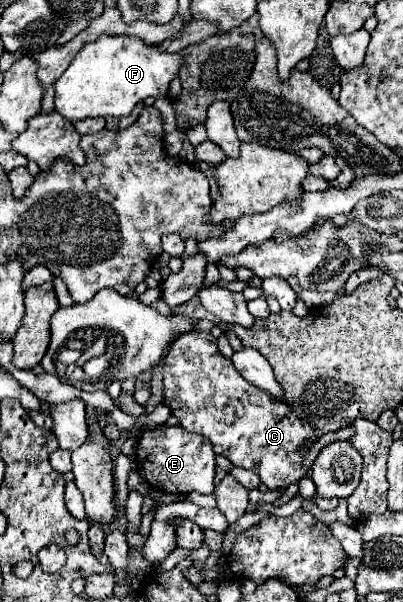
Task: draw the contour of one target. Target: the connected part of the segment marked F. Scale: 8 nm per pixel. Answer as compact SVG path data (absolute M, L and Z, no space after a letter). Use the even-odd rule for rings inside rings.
M103 35L97 41L85 43L65 73L55 81L55 111L73 123L87 117L129 115L137 101L163 97L179 67L179 53L159 53L157 47L145 45L139 37Z

